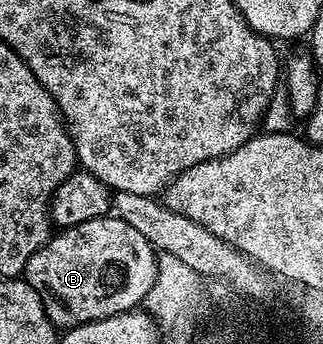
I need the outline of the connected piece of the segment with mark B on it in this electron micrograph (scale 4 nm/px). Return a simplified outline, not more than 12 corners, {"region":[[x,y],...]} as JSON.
{"region":[[107,216],[59,229],[24,281],[69,328],[139,307],[150,242]]}

